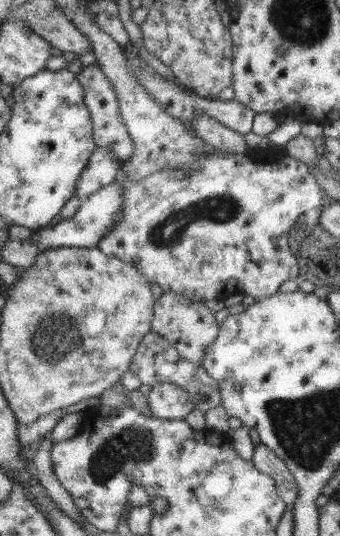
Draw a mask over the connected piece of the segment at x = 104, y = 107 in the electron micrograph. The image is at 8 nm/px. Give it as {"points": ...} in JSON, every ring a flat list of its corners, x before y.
{"points":[[95,65,84,66,77,74,79,84,83,90,83,104,91,114,91,122,93,122,93,137,95,145,111,148,111,151,118,157,118,160,124,162,132,158,134,154,134,141,129,135,125,122,121,117,119,106,119,96,114,88,114,83,104,74,104,71]]}

